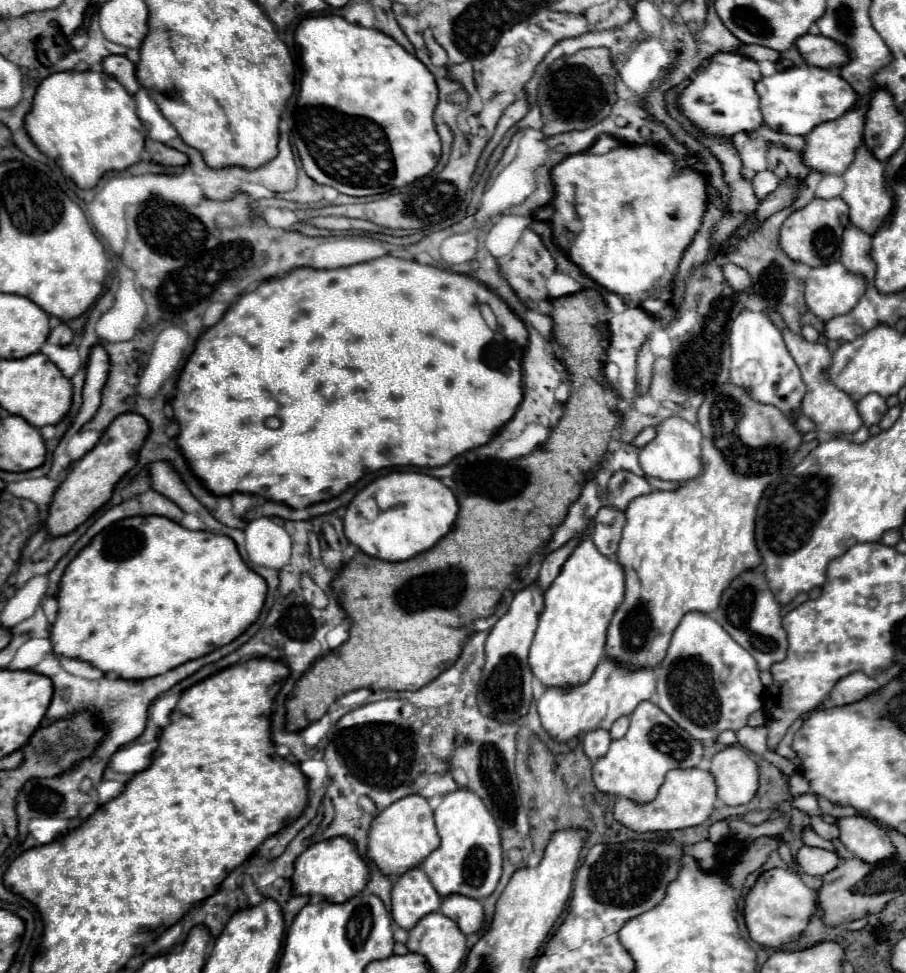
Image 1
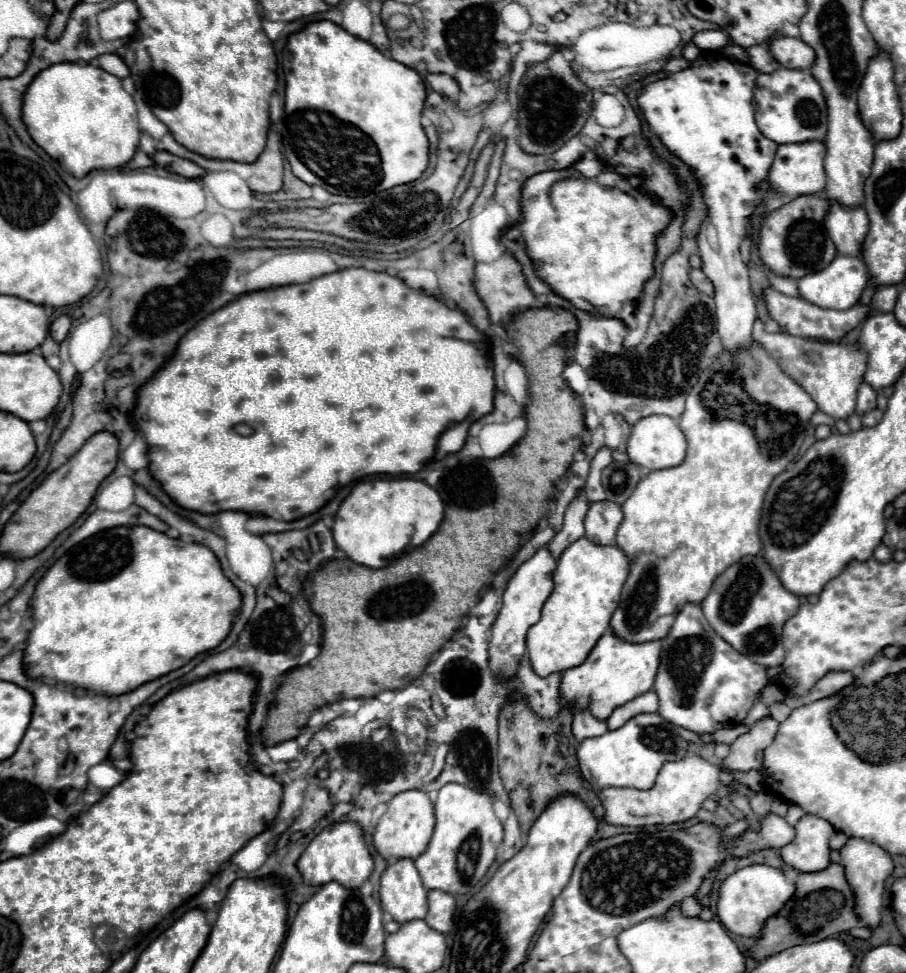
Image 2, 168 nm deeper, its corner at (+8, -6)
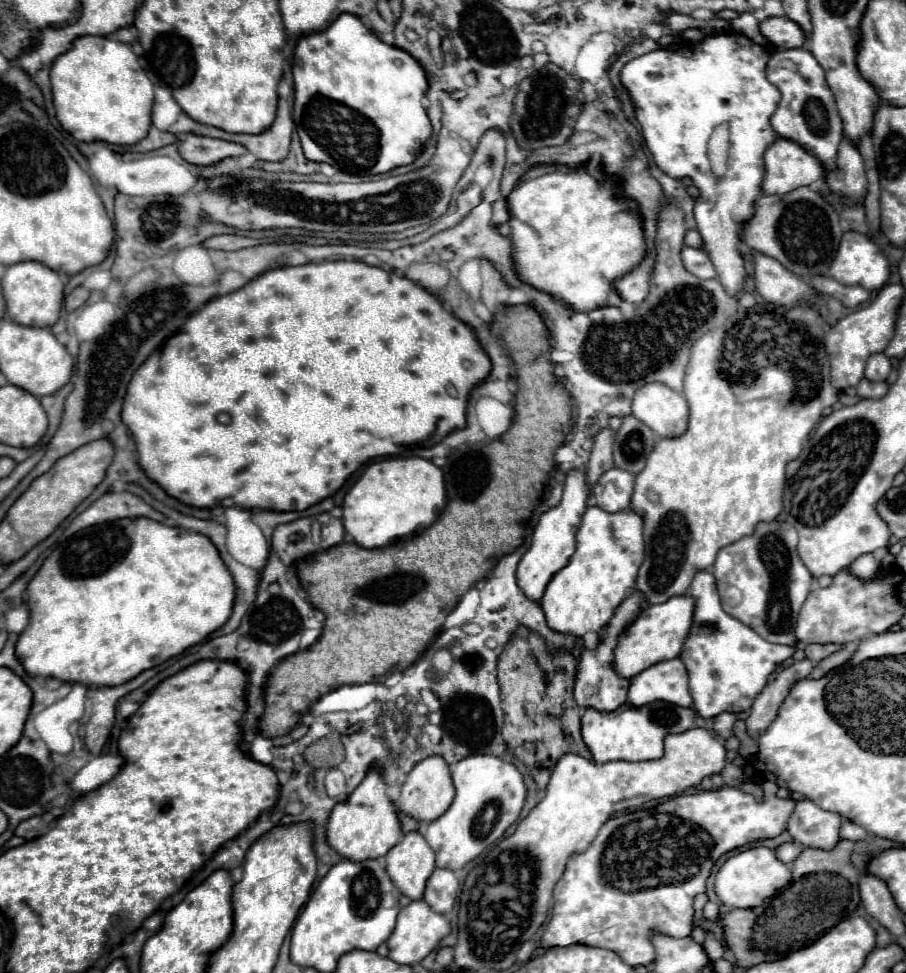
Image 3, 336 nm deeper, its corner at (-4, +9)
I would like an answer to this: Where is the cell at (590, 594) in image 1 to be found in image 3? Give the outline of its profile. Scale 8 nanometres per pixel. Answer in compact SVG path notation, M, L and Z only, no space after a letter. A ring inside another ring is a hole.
M588 507L582 525L576 533L576 551L570 557L568 565L562 567L560 571L554 573L550 579L544 595L542 595L542 609L546 613L546 621L554 631L560 633L570 633L574 637L582 637L588 631L600 631L606 623L608 617L612 617L612 609L620 605L620 601L626 597L630 587L634 589L638 569L644 561L644 539L642 539L642 517L638 513L630 511L618 511L618 513L608 513L600 507Z

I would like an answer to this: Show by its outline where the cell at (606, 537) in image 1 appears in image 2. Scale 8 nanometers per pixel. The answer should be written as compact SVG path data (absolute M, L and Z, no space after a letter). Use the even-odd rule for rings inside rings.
M608 500L594 502L590 504L590 510L584 520L586 538L600 546L608 546L614 542L620 524L622 524L622 510L618 504L612 504Z

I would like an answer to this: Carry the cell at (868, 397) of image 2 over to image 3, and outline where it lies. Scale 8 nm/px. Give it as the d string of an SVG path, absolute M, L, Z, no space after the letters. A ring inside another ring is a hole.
M874 353L868 357L866 361L866 369L864 375L870 381L886 381L890 373L890 359L884 353Z

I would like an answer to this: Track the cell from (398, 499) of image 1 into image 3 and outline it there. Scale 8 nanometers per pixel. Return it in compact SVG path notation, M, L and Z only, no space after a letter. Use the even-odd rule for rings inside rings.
M390 457L366 467L358 483L342 501L342 523L354 541L366 549L386 547L394 539L422 533L446 505L440 467L422 457Z

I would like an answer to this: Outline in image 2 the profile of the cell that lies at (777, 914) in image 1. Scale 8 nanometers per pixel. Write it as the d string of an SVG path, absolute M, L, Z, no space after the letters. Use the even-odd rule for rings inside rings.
M764 864L740 868L732 876L728 876L720 886L720 898L718 898L720 922L732 934L756 940L762 936L762 928L766 920L776 916L776 912L780 912L780 908L794 896L794 892L796 892L796 886L790 884L784 878L782 870L778 868L764 866Z

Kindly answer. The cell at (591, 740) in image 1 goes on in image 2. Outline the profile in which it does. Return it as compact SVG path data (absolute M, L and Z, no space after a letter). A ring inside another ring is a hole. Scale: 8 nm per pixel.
M588 710L586 712L574 712L574 722L572 722L572 732L578 742L592 738L592 736L602 736L606 732L606 722L596 720Z

